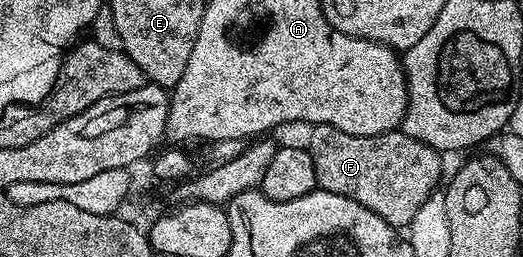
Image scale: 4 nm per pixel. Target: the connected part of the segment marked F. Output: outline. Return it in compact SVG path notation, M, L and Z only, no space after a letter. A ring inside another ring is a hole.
M325 124L311 130L308 149L316 168L317 189L364 204L368 212L376 212L392 227L409 227L412 216L443 181L443 155L420 140L412 140L401 128L380 136L352 136Z

